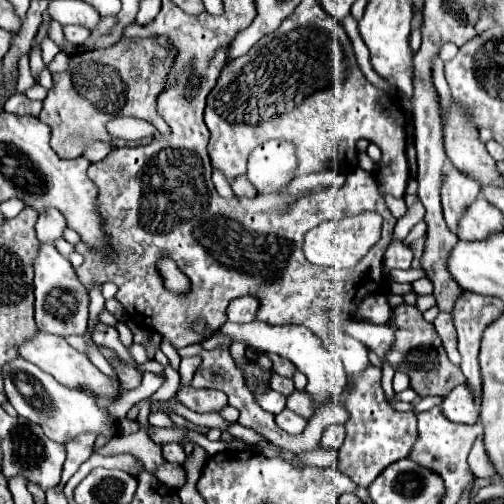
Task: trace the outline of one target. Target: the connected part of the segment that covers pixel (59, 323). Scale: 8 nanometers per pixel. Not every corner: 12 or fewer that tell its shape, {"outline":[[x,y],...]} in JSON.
{"outline":[[52,244],[34,260],[36,326],[88,330],[88,290]]}

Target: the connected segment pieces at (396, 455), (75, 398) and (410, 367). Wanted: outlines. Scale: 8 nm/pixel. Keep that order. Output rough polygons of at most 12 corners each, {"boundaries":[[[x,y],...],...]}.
{"boundaries":[[[382,368],[348,376],[336,468],[366,488],[406,458],[414,412],[394,412]],[[24,358],[2,368],[18,416],[54,442],[118,424]],[[400,304],[382,362],[418,396],[446,396],[464,376],[416,306]]]}

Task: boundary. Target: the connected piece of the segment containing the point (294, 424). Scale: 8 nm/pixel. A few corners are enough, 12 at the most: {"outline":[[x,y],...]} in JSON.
{"outline":[[292,410],[276,416],[278,426],[288,434],[302,434],[308,420]]}

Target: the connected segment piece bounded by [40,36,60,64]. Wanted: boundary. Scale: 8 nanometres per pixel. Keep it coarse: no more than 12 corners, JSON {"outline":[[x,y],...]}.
{"outline":[[52,38],[42,40],[42,60],[50,62],[58,52],[58,44]]}

